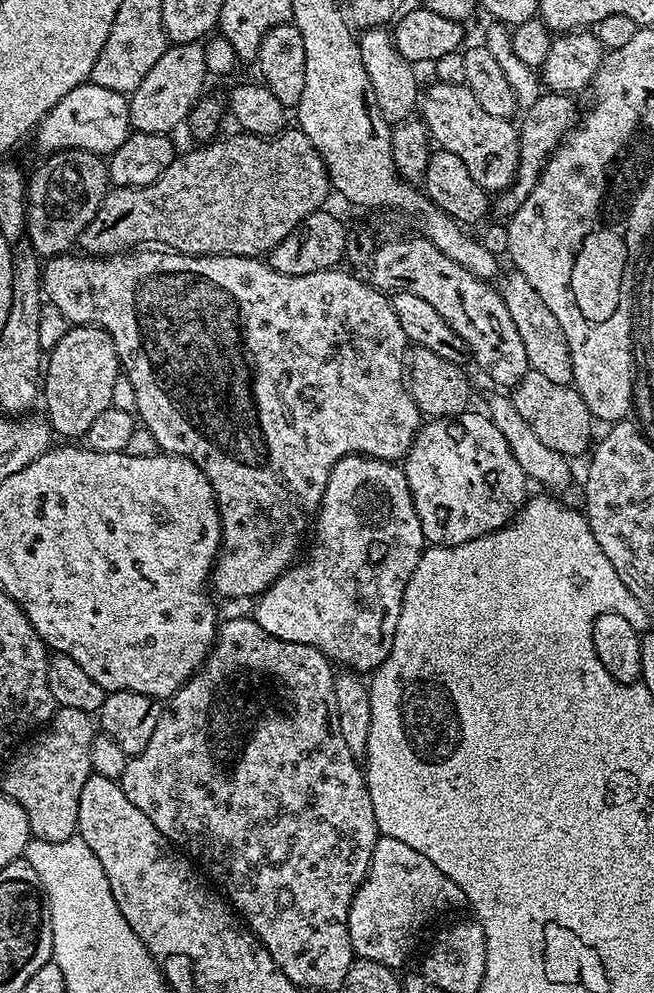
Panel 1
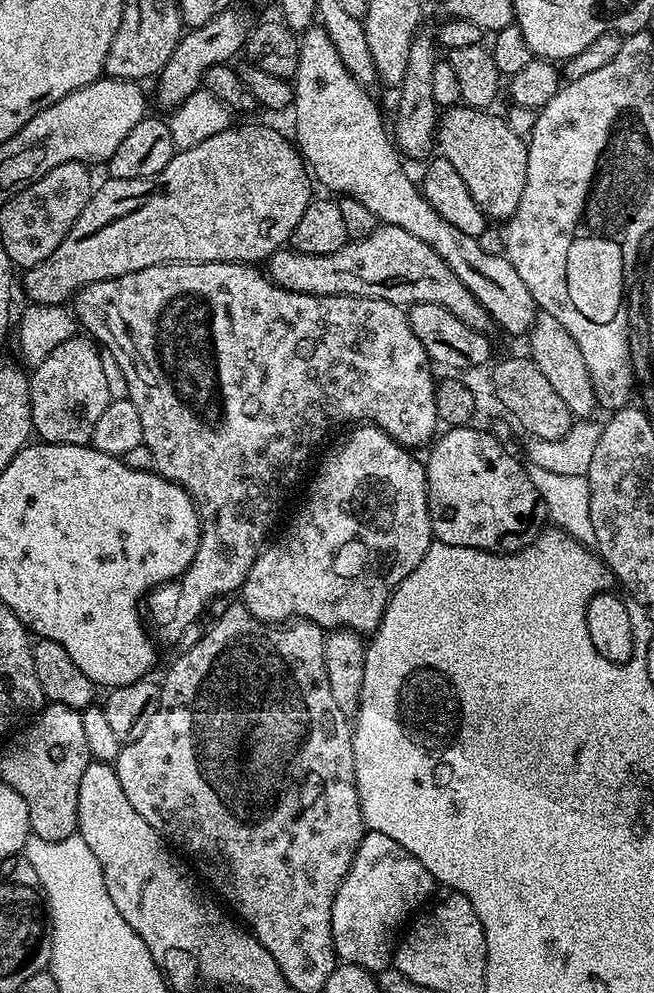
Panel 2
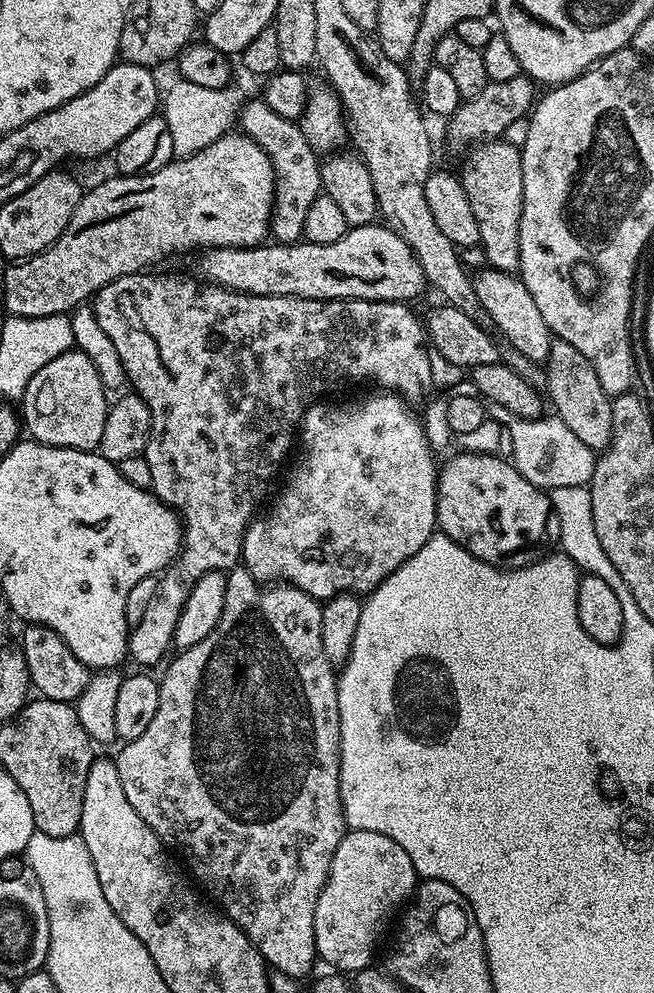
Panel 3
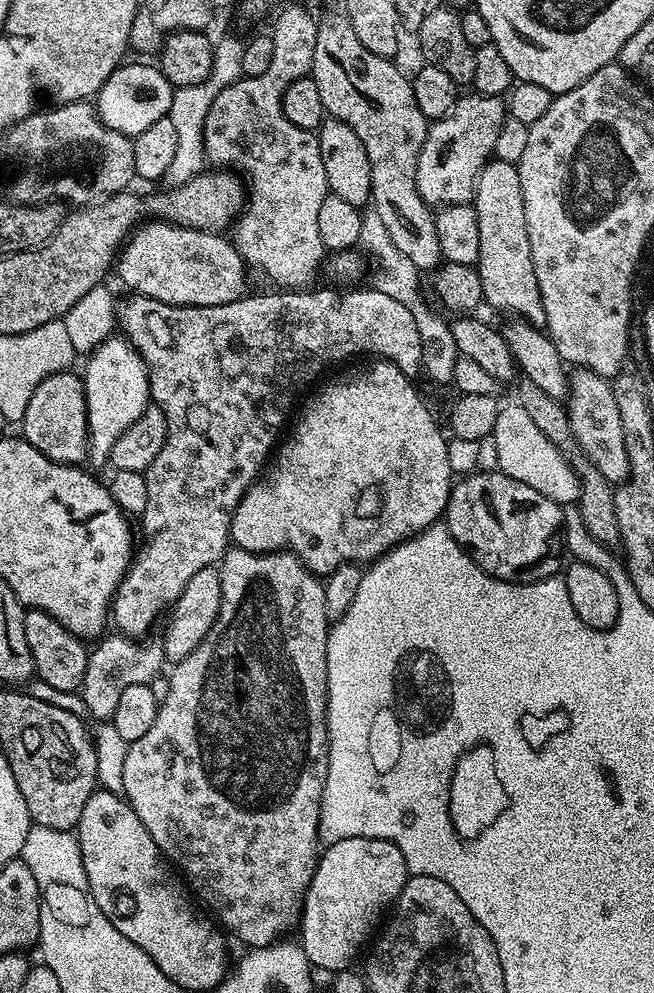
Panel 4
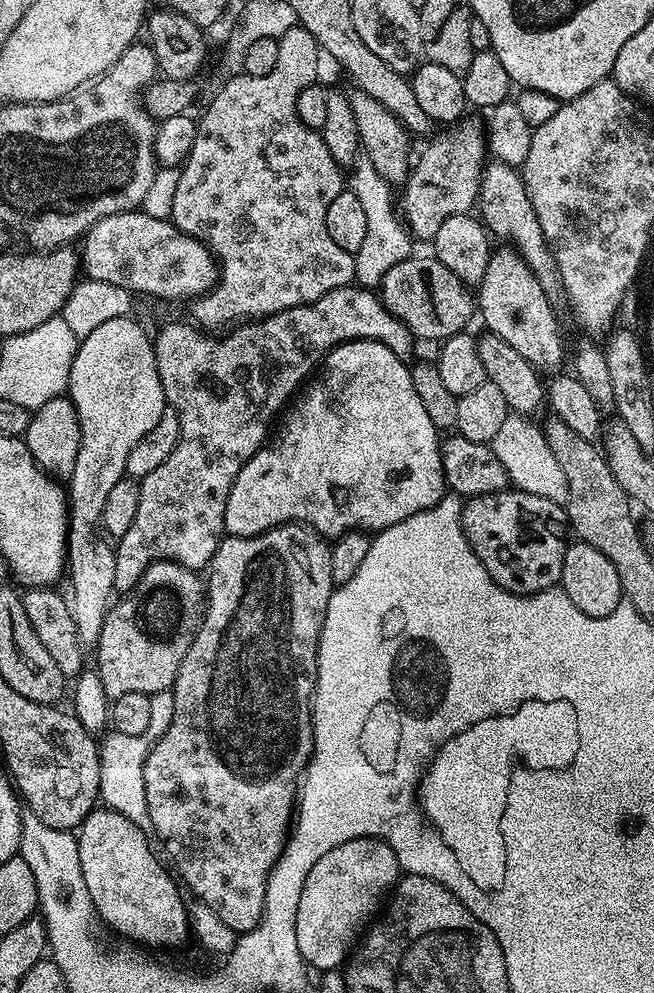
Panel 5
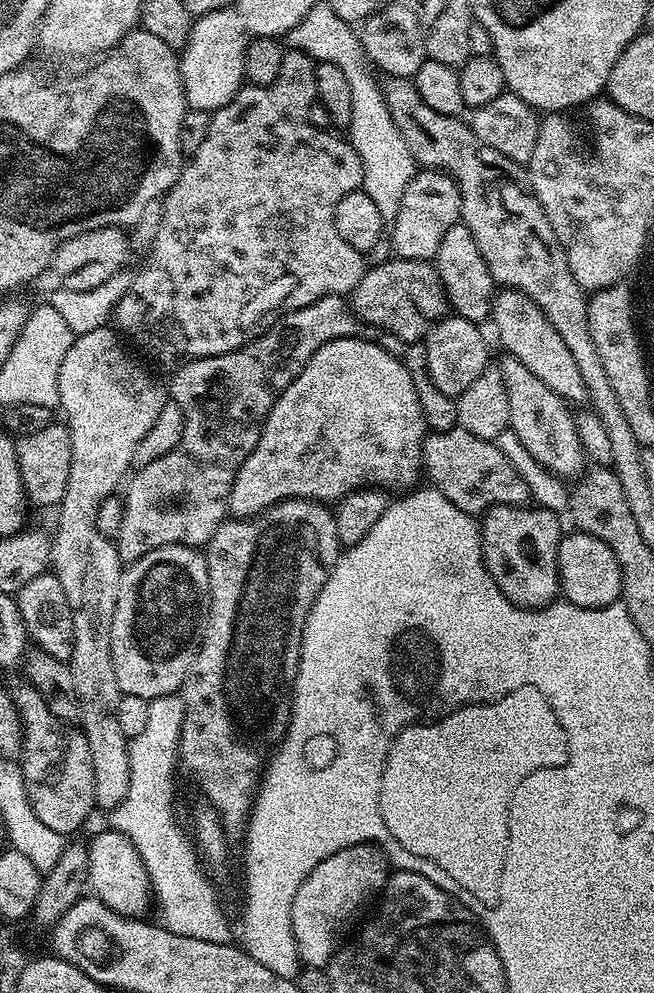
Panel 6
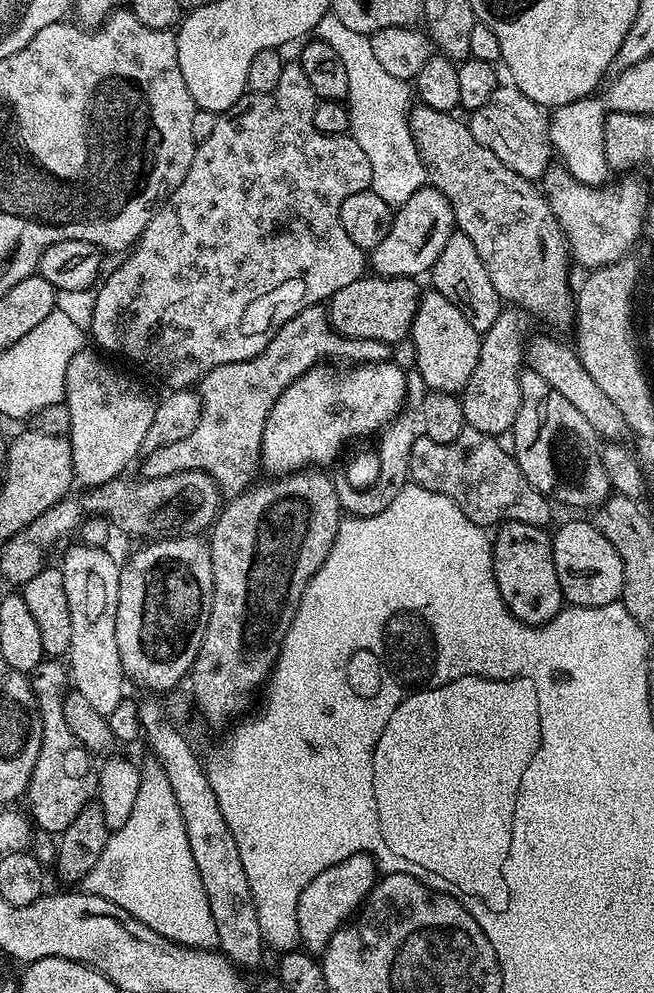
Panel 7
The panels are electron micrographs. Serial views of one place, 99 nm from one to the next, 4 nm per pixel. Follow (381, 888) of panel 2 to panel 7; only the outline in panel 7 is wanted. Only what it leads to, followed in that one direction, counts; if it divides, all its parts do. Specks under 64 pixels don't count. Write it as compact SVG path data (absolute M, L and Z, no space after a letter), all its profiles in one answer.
M363 854L346 858L330 866L330 870L322 870L322 874L318 874L318 878L314 878L314 882L310 882L310 886L306 886L306 890L302 890L302 894L296 900L296 934L299 943L309 953L322 954L332 935L343 928L349 917L368 899L377 879L378 869L375 860Z

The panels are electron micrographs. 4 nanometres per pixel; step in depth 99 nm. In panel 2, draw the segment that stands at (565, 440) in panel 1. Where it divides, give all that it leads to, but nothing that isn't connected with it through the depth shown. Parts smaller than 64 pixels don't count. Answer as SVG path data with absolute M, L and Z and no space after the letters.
M527 355L512 356L509 360L497 359L491 365L492 368L492 392L496 395L496 400L516 419L516 424L524 432L529 432L529 437L538 440L561 439L571 430L574 423L572 411L558 398L558 394L550 387L550 382L546 382L542 370Z

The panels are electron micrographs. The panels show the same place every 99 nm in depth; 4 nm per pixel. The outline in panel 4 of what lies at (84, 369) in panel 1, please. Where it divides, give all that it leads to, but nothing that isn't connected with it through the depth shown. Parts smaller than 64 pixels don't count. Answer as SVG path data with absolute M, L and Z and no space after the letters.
M65 370L50 374L38 382L38 390L30 397L30 406L22 421L23 439L30 443L46 458L59 464L83 465L88 459L88 411L84 381L75 371Z

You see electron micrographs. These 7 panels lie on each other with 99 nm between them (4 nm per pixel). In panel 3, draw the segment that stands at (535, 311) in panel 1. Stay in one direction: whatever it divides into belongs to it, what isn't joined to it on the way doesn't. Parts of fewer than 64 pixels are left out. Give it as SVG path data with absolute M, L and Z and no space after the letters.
M553 339L550 354L544 368L546 376L546 396L552 399L551 410L554 416L570 428L575 437L599 454L607 448L612 437L612 401L613 397L602 390L598 383L598 374L594 374L594 366L586 362L586 357L570 342Z

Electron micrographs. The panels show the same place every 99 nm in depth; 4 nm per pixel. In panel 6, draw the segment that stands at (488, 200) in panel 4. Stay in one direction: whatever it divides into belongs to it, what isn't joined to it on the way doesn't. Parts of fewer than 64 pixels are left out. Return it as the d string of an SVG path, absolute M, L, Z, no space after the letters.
M512 288L497 291L492 301L490 324L496 327L496 332L500 335L503 351L518 358L518 362L522 362L522 366L526 366L526 370L530 370L534 378L546 382L546 386L550 386L554 394L558 394L572 406L580 406L587 401L586 382L582 382L582 373L574 363L570 349L563 344L558 330L550 326L550 318L546 318L546 314L538 310L535 302L526 298L526 294L515 292Z

